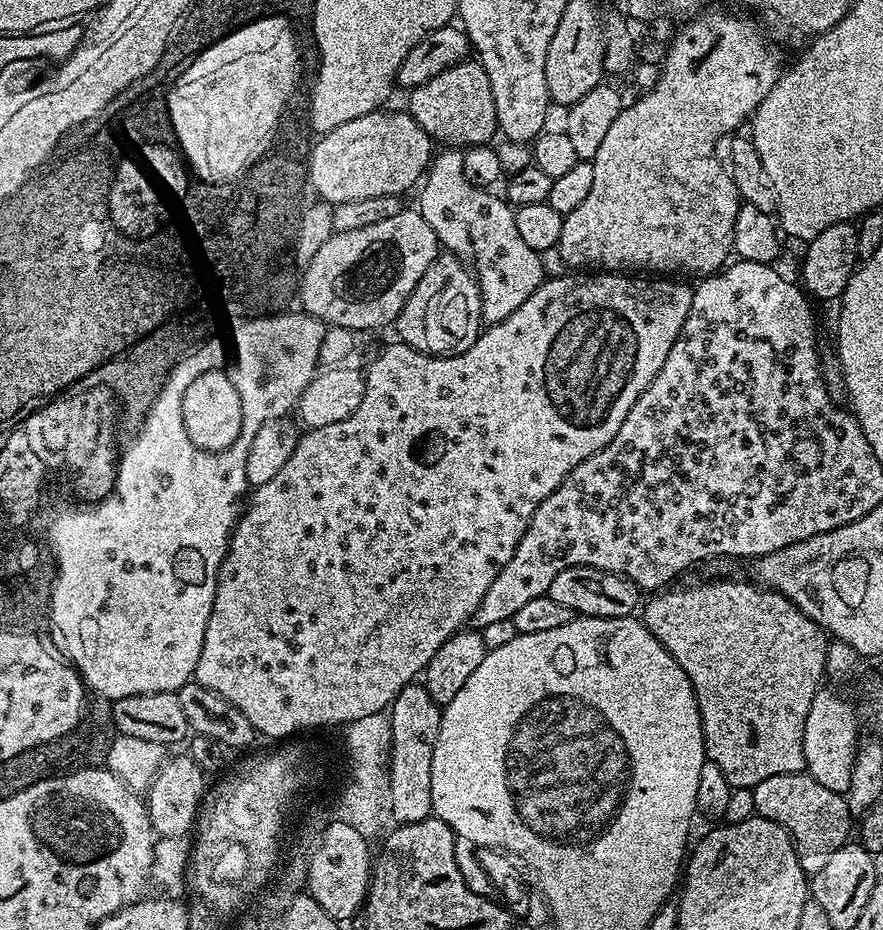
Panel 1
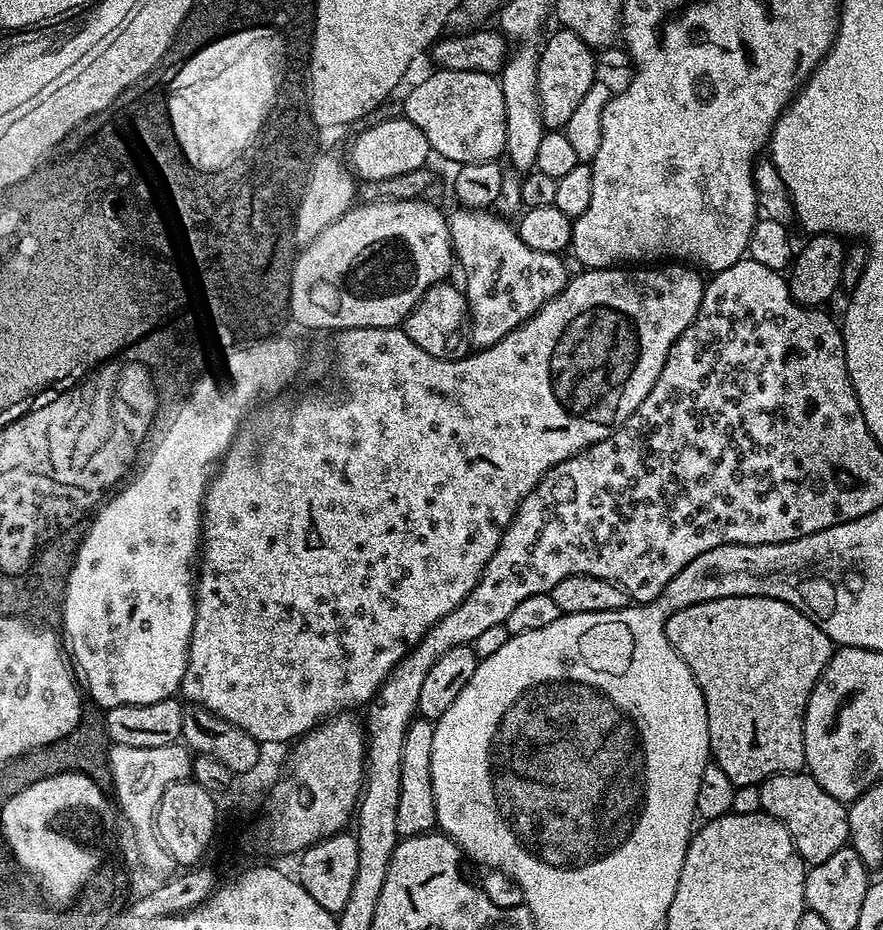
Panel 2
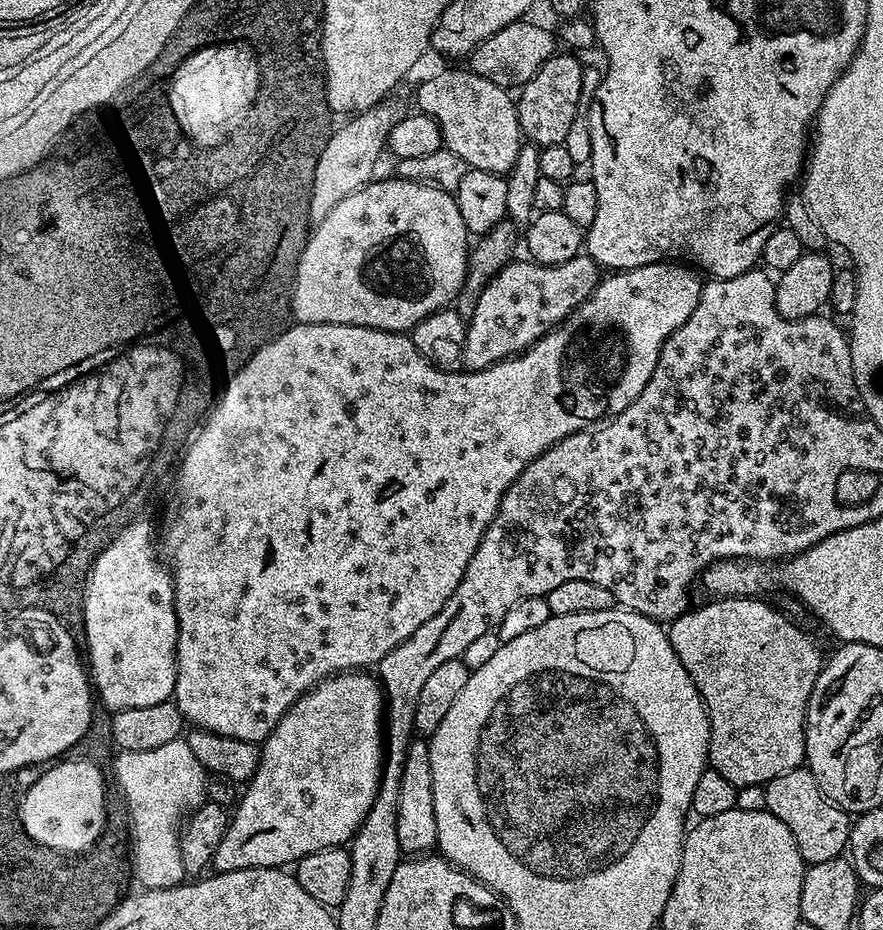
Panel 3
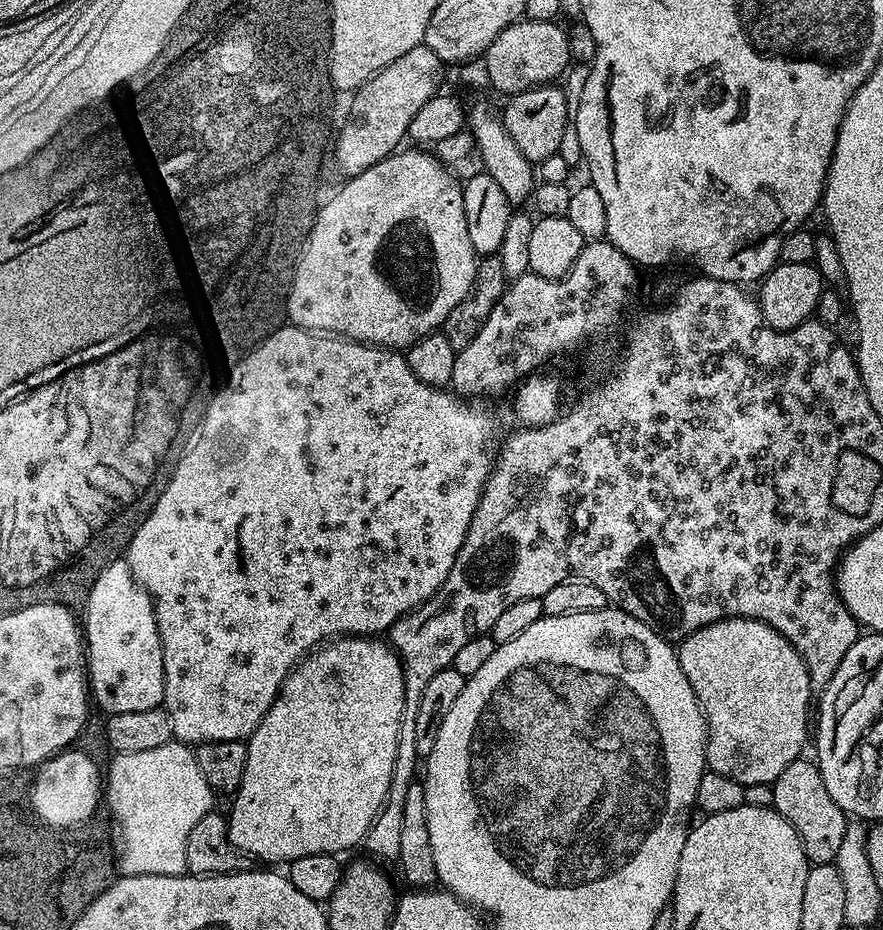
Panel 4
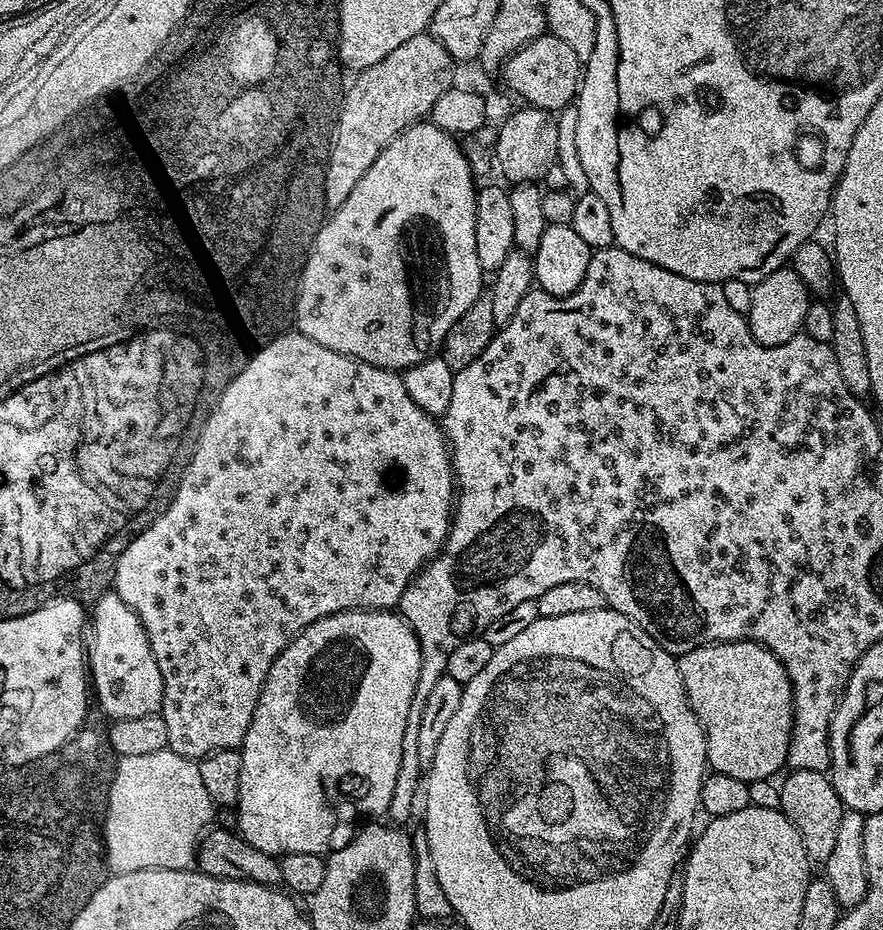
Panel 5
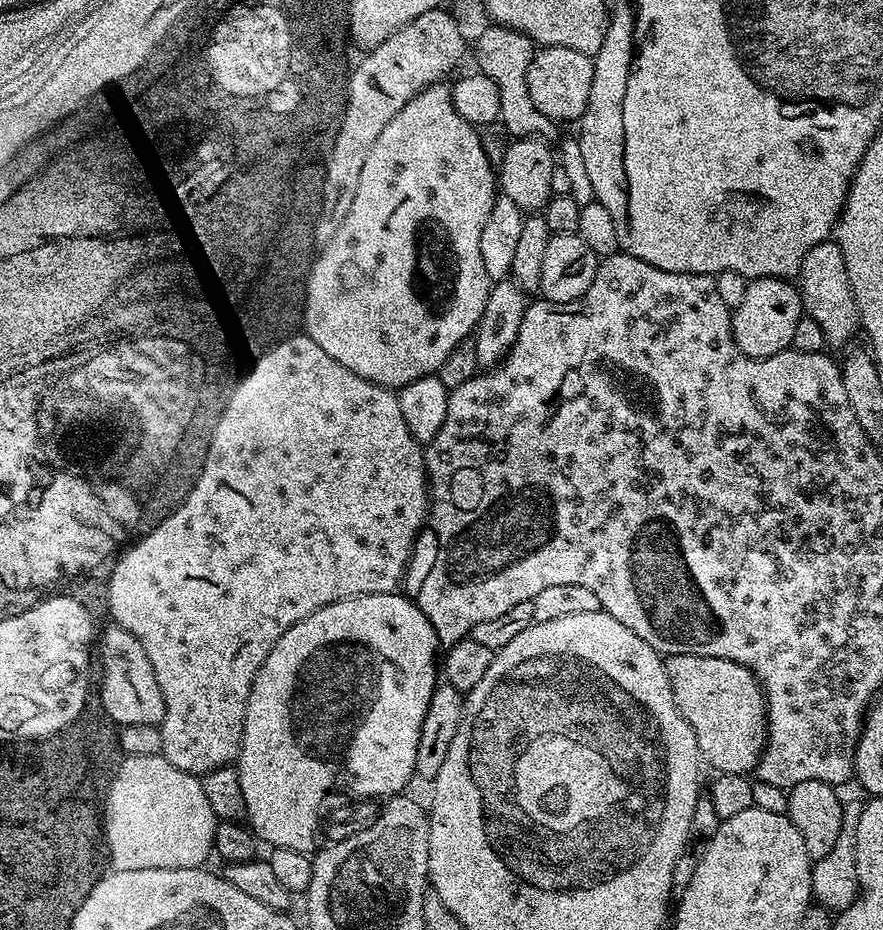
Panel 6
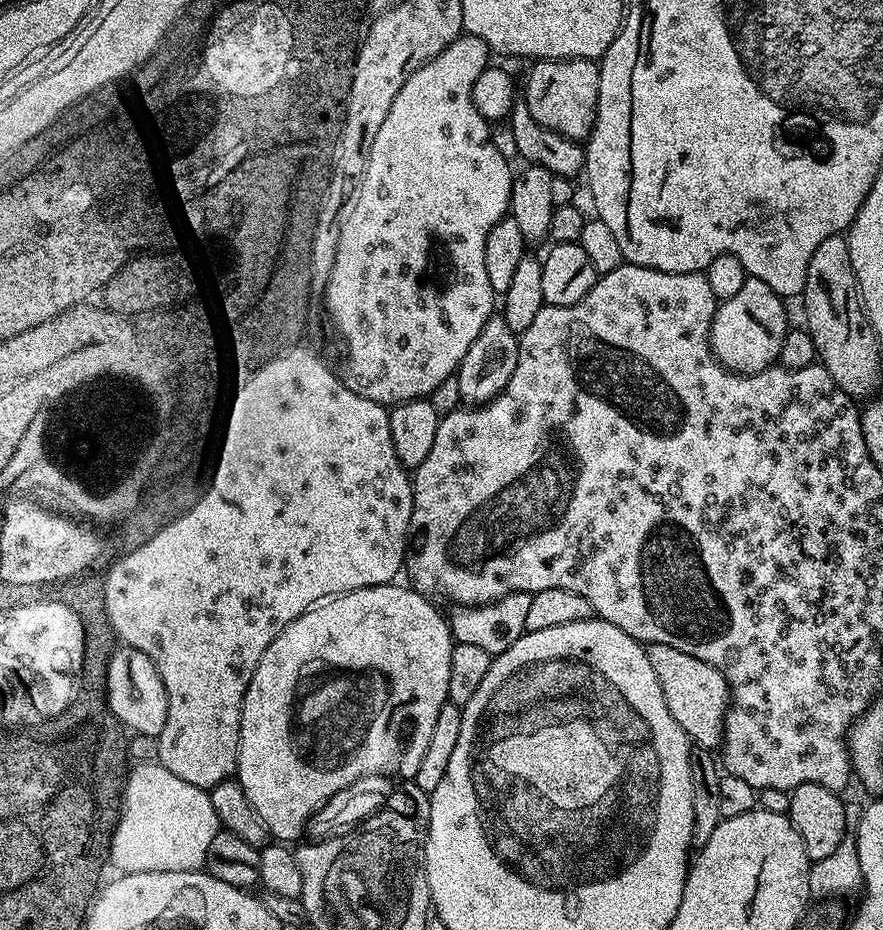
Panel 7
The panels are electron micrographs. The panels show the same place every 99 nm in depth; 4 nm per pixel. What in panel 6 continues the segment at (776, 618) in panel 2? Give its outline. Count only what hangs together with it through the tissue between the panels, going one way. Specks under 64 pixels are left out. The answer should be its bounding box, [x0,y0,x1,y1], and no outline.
[664,654,766,774]

